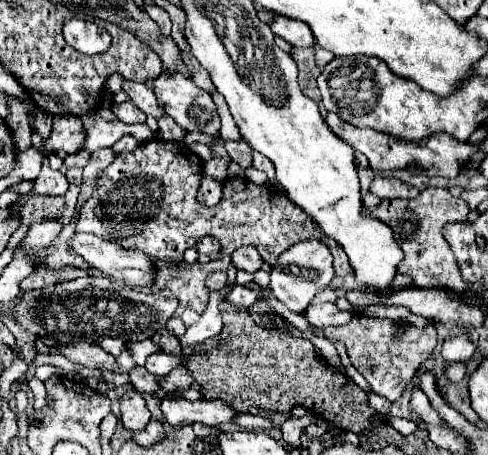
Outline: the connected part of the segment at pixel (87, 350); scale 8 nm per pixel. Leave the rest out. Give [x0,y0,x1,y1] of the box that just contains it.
[35,340,119,374]

